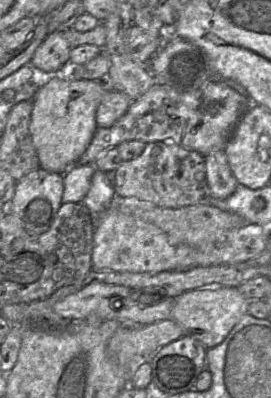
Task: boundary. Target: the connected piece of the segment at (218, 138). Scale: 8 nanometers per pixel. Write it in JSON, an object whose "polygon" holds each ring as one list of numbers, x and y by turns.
{"polygon":[[207,81,199,88,180,91,169,85,156,84,139,99,132,102,126,114,109,128,97,128,78,165,94,164,109,148,125,141,174,143,207,156,223,150,238,122,252,102,227,86,223,81]]}

